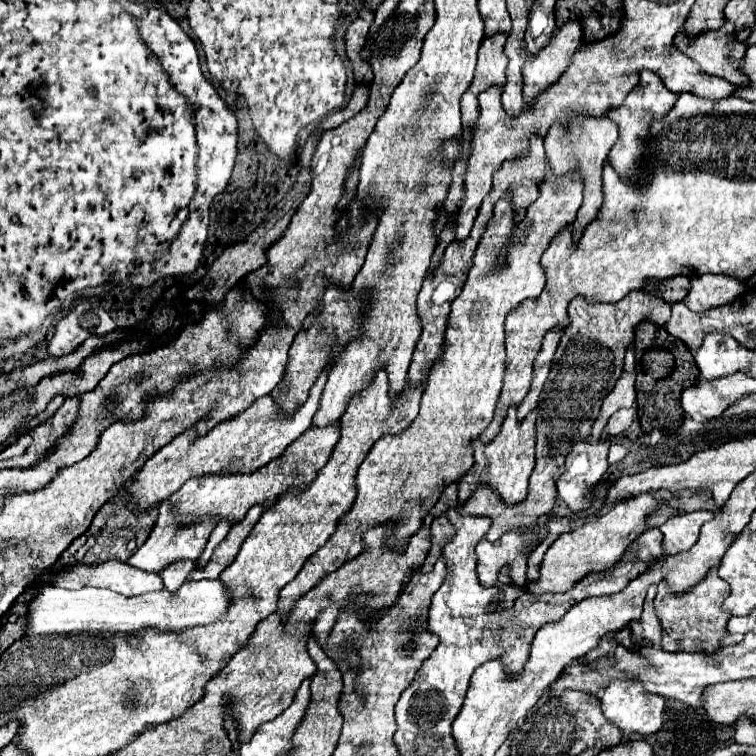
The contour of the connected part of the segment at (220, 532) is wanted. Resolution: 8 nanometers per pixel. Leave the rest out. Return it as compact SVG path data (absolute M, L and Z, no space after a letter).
M222 520L216 528L214 528L214 532L210 534L210 538L208 538L208 544L206 544L206 548L204 548L204 552L202 552L202 556L200 556L200 560L196 562L198 566L204 566L210 558L212 558L212 552L214 552L214 548L226 538L226 534L230 532L230 528L232 528L234 524L230 522L230 520Z

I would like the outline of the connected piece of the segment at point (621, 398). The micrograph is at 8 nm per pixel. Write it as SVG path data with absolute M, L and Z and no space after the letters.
M630 344L626 348L626 358L624 358L624 370L612 388L612 392L604 398L600 414L592 426L592 438L598 440L608 418L620 410L620 408L630 408L636 402L636 390L634 390L634 380L636 380L636 370L634 370L634 346Z

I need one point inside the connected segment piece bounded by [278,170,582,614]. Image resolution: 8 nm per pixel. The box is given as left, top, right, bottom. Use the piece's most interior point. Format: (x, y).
(403, 475)

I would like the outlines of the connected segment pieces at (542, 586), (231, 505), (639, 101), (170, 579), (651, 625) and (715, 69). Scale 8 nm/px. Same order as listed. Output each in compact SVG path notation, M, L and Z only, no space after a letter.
M642 494L628 502L620 502L614 508L600 514L594 522L586 522L572 532L560 534L556 538L556 542L544 554L544 560L540 564L540 578L526 582L526 590L534 592L534 594L566 592L574 582L578 582L578 578L582 578L582 574L586 574L590 570L610 568L624 554L628 542L632 542L638 534L642 534L646 530L644 518L646 518L646 514L650 514L650 510L654 510L658 498L670 500L670 504L674 508L680 508L684 512L720 510L718 506L714 506L714 502L710 502L710 494L678 494L674 498L670 498L670 494Z
M340 422L322 428L312 426L300 438L296 438L278 458L252 474L208 474L190 478L178 492L170 496L174 512L178 514L178 522L186 524L202 514L216 514L220 520L234 518L234 522L238 522L254 504L266 502L266 508L270 508L288 488L306 488L314 480L314 474L328 462L338 438Z
M642 70L638 84L628 92L624 104L618 108L612 108L608 112L610 118L614 118L614 122L620 128L618 140L608 154L608 162L614 166L614 170L618 170L618 174L626 174L626 178L642 178L644 176L644 170L640 168L640 160L644 154L646 126L650 124L652 118L662 118L662 114L666 114L670 110L670 106L674 106L676 100L678 100L678 96L674 92L670 92L654 72Z
M176 560L176 562L168 564L162 572L158 572L158 576L164 580L164 588L168 592L178 592L178 588L188 580L188 576L194 568L196 568L196 564L190 560Z
M650 586L648 594L646 594L646 600L644 600L642 616L631 623L631 631L634 636L633 642L641 642L647 639L654 646L660 648L660 636L662 636L662 632L660 632L660 620L656 616L654 604L652 604L654 596L656 596L656 586Z
M724 20L722 28L718 30L706 30L704 34L698 34L694 40L686 34L684 28L680 28L674 38L674 46L690 60L700 64L700 68L706 74L726 78L732 84L748 82L738 62L730 62L730 58L734 60L742 58L742 54L736 54L742 50L738 50L740 42L734 34L734 26L730 24L730 20Z

